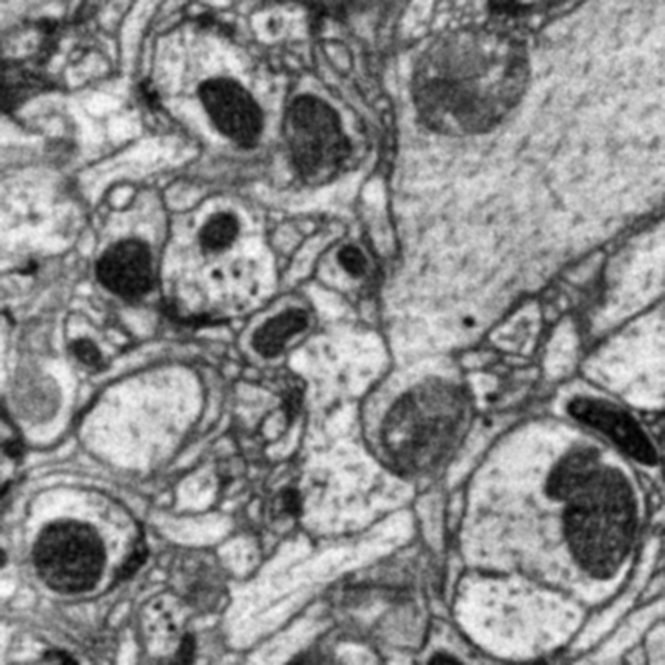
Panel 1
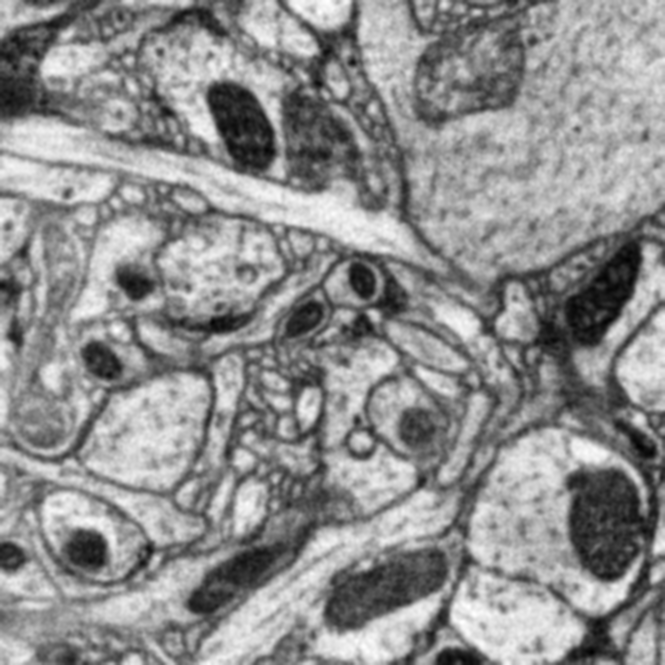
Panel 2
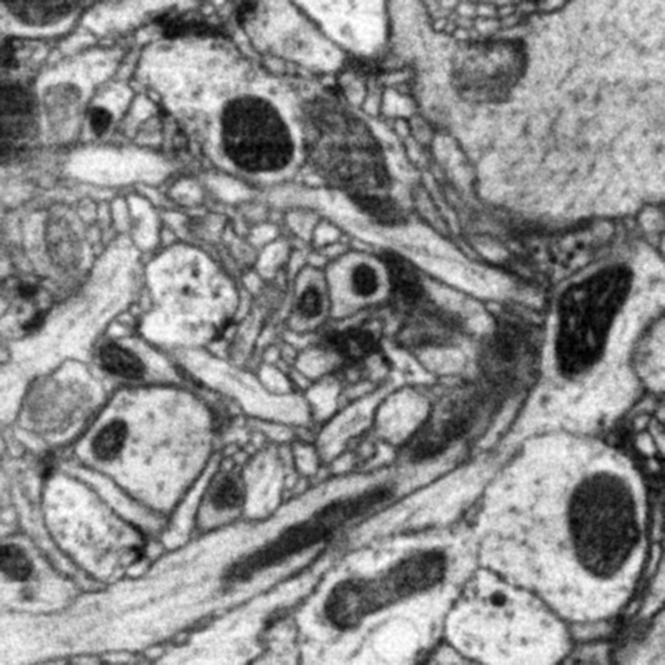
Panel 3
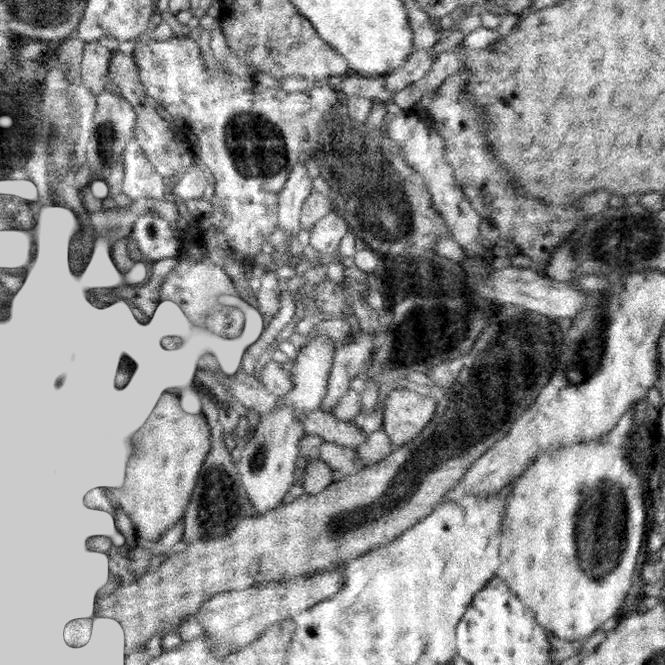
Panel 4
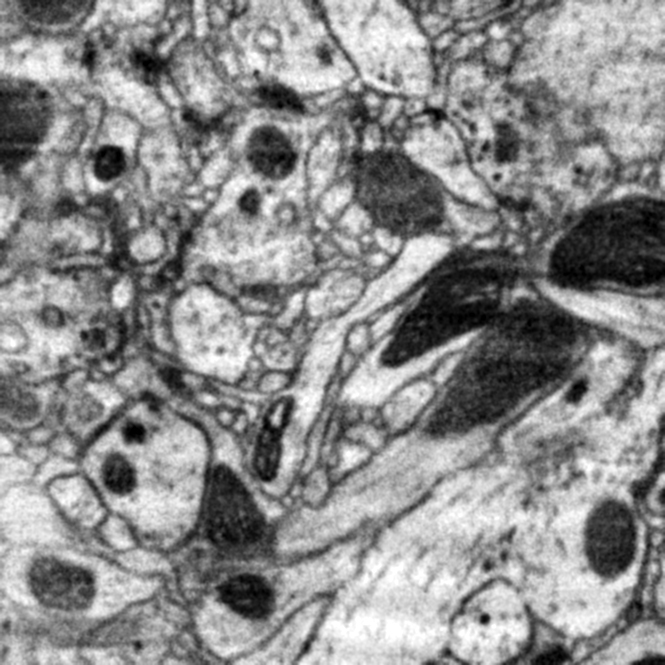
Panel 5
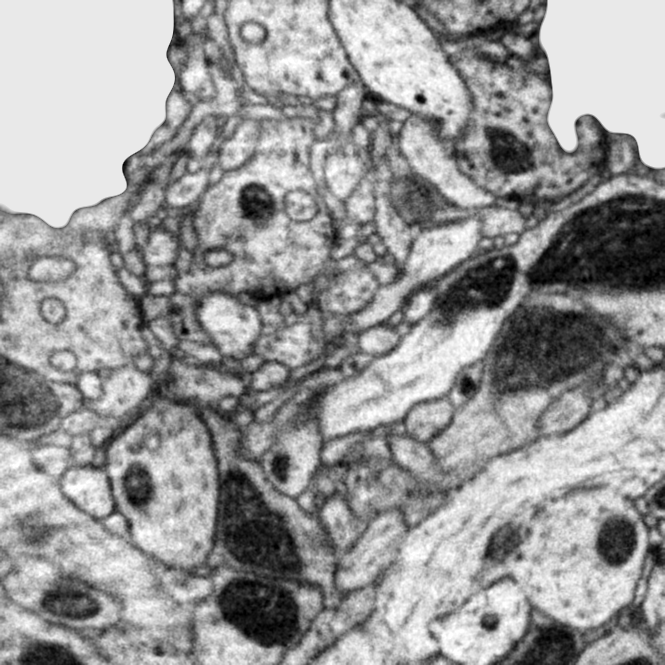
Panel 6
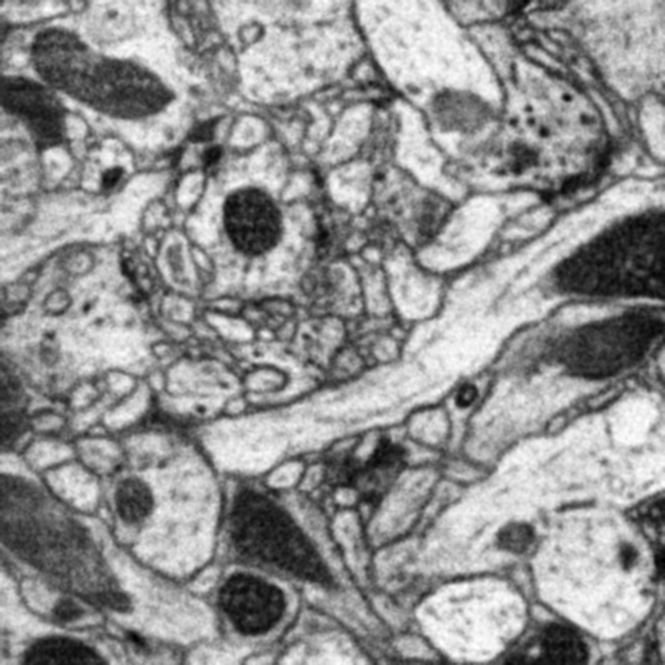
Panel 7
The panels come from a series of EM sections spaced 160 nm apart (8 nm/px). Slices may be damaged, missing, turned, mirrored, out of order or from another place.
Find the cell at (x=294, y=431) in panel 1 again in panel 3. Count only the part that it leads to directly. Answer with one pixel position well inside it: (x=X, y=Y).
(x=324, y=395)

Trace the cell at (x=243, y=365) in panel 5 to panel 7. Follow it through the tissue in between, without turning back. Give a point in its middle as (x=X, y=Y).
(x=232, y=329)

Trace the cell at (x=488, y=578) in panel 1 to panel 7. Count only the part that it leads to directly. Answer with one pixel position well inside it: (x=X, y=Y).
(x=472, y=623)

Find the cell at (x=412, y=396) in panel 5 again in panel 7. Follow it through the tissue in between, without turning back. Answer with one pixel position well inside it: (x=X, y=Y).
(x=433, y=426)

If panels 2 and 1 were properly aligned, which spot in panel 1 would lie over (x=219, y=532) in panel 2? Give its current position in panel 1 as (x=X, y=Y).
(x=217, y=531)

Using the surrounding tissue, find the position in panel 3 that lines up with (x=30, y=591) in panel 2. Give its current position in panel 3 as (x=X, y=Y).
(x=19, y=597)

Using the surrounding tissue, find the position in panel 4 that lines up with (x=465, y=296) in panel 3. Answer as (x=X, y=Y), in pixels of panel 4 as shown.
(x=460, y=300)

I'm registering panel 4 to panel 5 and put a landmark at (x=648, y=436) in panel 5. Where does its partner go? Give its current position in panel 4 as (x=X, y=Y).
(x=652, y=429)

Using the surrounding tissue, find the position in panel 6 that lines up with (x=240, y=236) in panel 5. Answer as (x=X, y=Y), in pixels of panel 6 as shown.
(x=241, y=222)

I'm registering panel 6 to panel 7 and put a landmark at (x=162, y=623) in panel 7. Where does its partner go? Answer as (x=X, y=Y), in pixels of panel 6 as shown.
(x=166, y=626)

